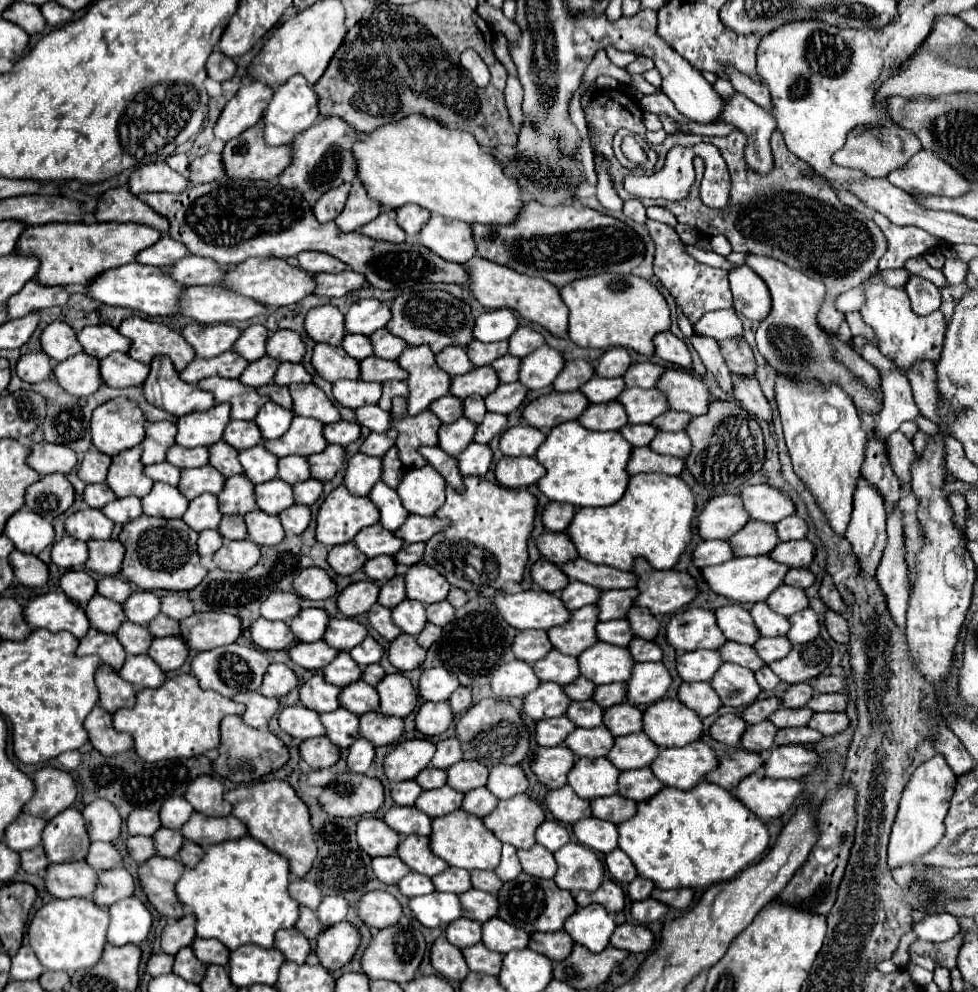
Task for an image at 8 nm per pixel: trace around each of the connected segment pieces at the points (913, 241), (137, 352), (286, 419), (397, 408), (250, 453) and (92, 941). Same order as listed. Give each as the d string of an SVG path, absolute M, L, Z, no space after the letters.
M874 215L872 221L882 229L882 233L888 239L888 251L880 259L880 269L904 267L908 259L924 255L926 251L944 245L942 239L930 237L922 229L892 225L884 215Z
M130 317L122 321L118 331L132 339L130 355L136 361L150 363L156 355L168 355L176 367L176 371L184 371L184 367L196 357L196 351L186 343L186 339L172 331L162 323L152 323L140 317Z
M268 401L268 403L258 411L256 425L260 427L264 439L278 439L278 437L282 437L282 435L288 431L292 417L294 417L292 411L282 409L280 405Z
M394 397L390 415L392 415L392 427L398 431L396 447L406 467L424 467L428 465L428 461L418 453L418 447L438 445L438 429L442 421L432 411L424 411L422 415L410 417L406 409L408 409L406 399Z
M258 443L252 449L240 451L240 463L242 463L248 479L256 485L276 479L276 475L278 475L278 457L270 451L266 451L266 447L262 443Z
M52 899L36 911L28 927L30 947L40 963L50 971L74 973L78 969L90 969L102 957L108 923L108 909L96 905L92 899Z

